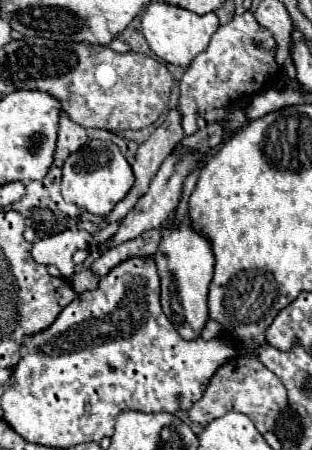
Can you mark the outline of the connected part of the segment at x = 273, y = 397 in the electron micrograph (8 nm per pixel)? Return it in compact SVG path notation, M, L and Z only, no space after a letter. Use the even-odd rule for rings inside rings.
M236 358L226 362L210 380L210 384L206 386L204 396L190 408L188 416L192 422L198 422L202 426L206 426L208 422L212 422L214 418L220 418L228 412L242 412L246 414L254 426L258 428L260 434L266 434L270 430L274 430L276 418L278 414L288 406L288 398L286 398L286 388L280 382L280 378L276 374L272 374L268 368L264 368L264 364L258 364L258 360L250 360L250 358Z

